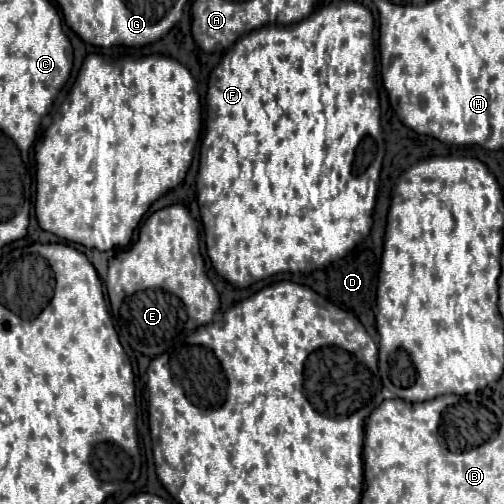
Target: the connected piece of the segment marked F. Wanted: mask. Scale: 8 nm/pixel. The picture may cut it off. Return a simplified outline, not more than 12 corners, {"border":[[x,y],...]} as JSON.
{"border":[[332,2],[212,70],[198,204],[238,288],[372,228],[374,20]]}

